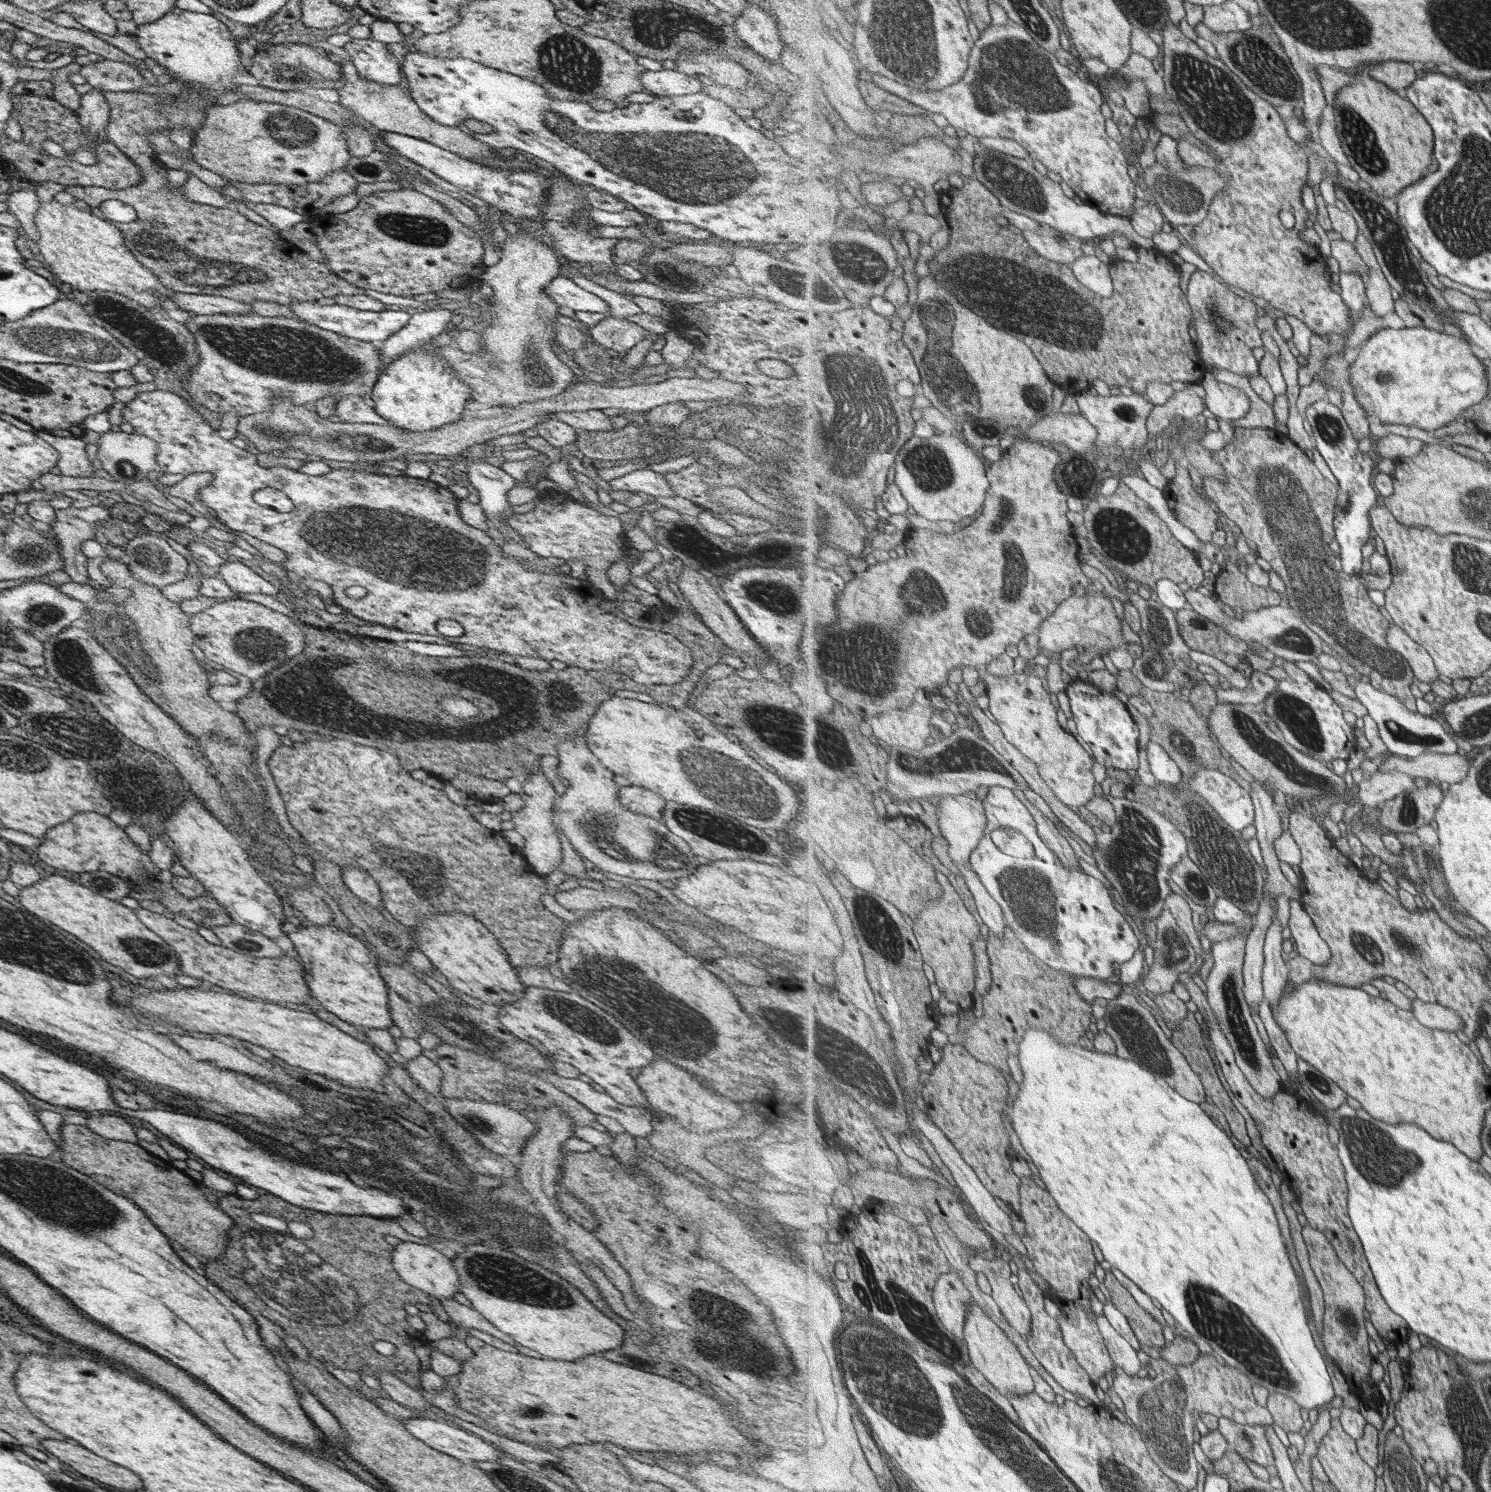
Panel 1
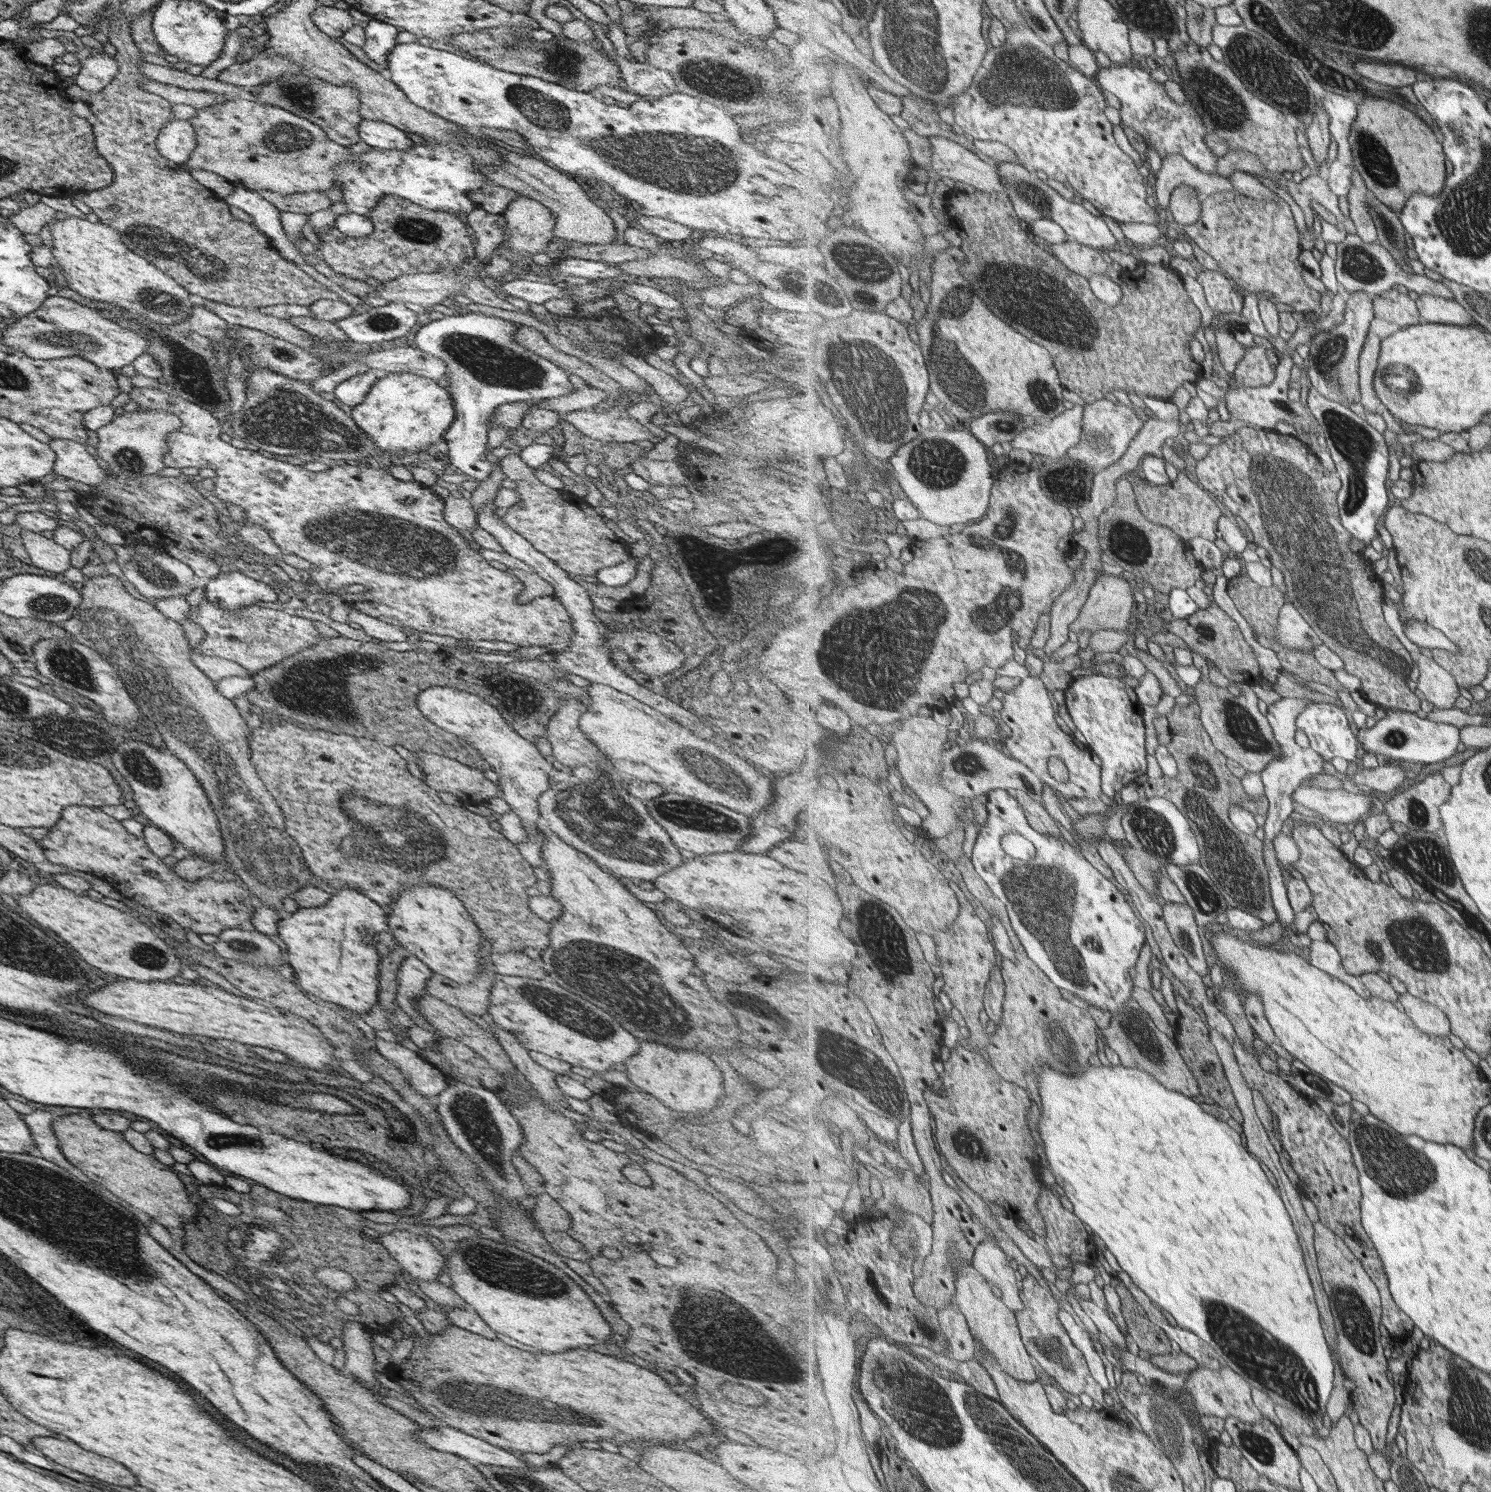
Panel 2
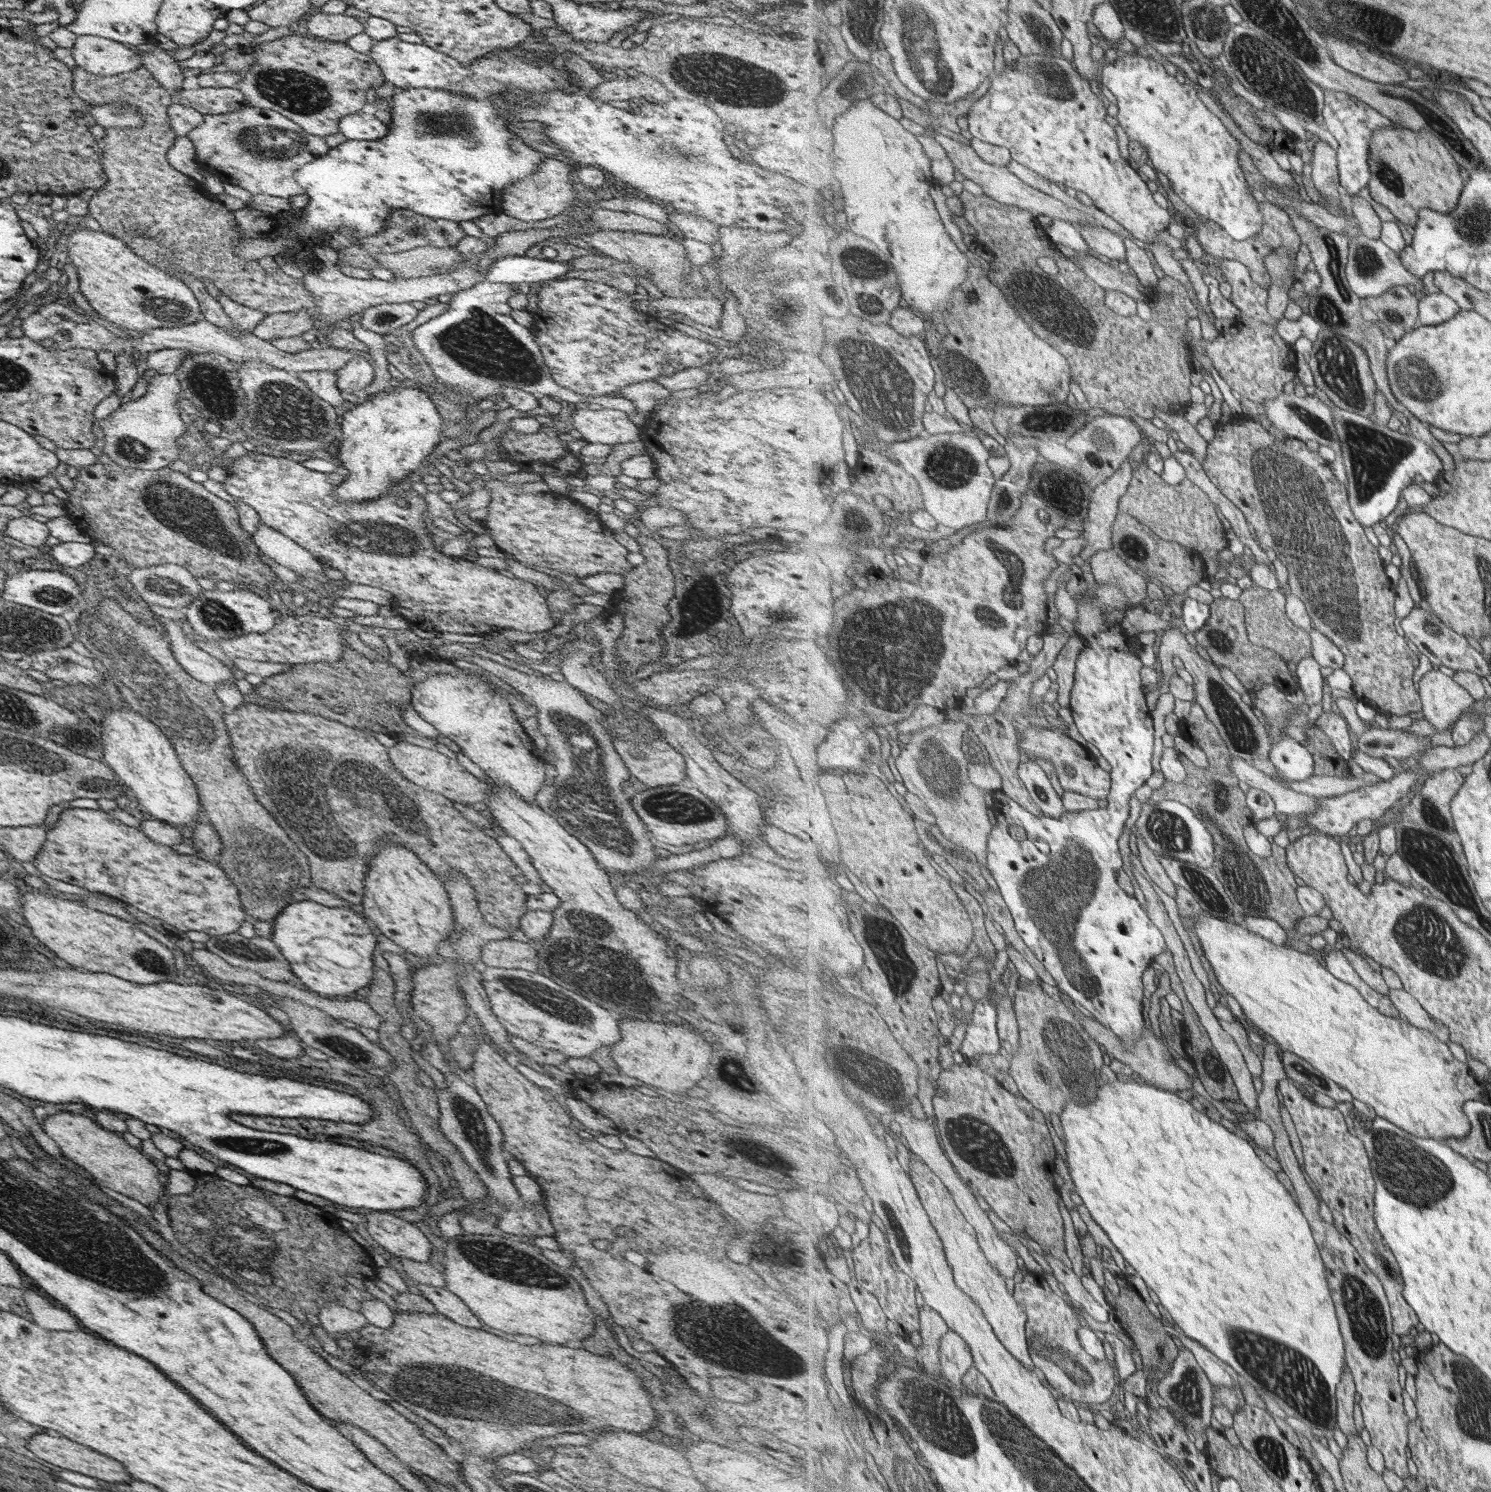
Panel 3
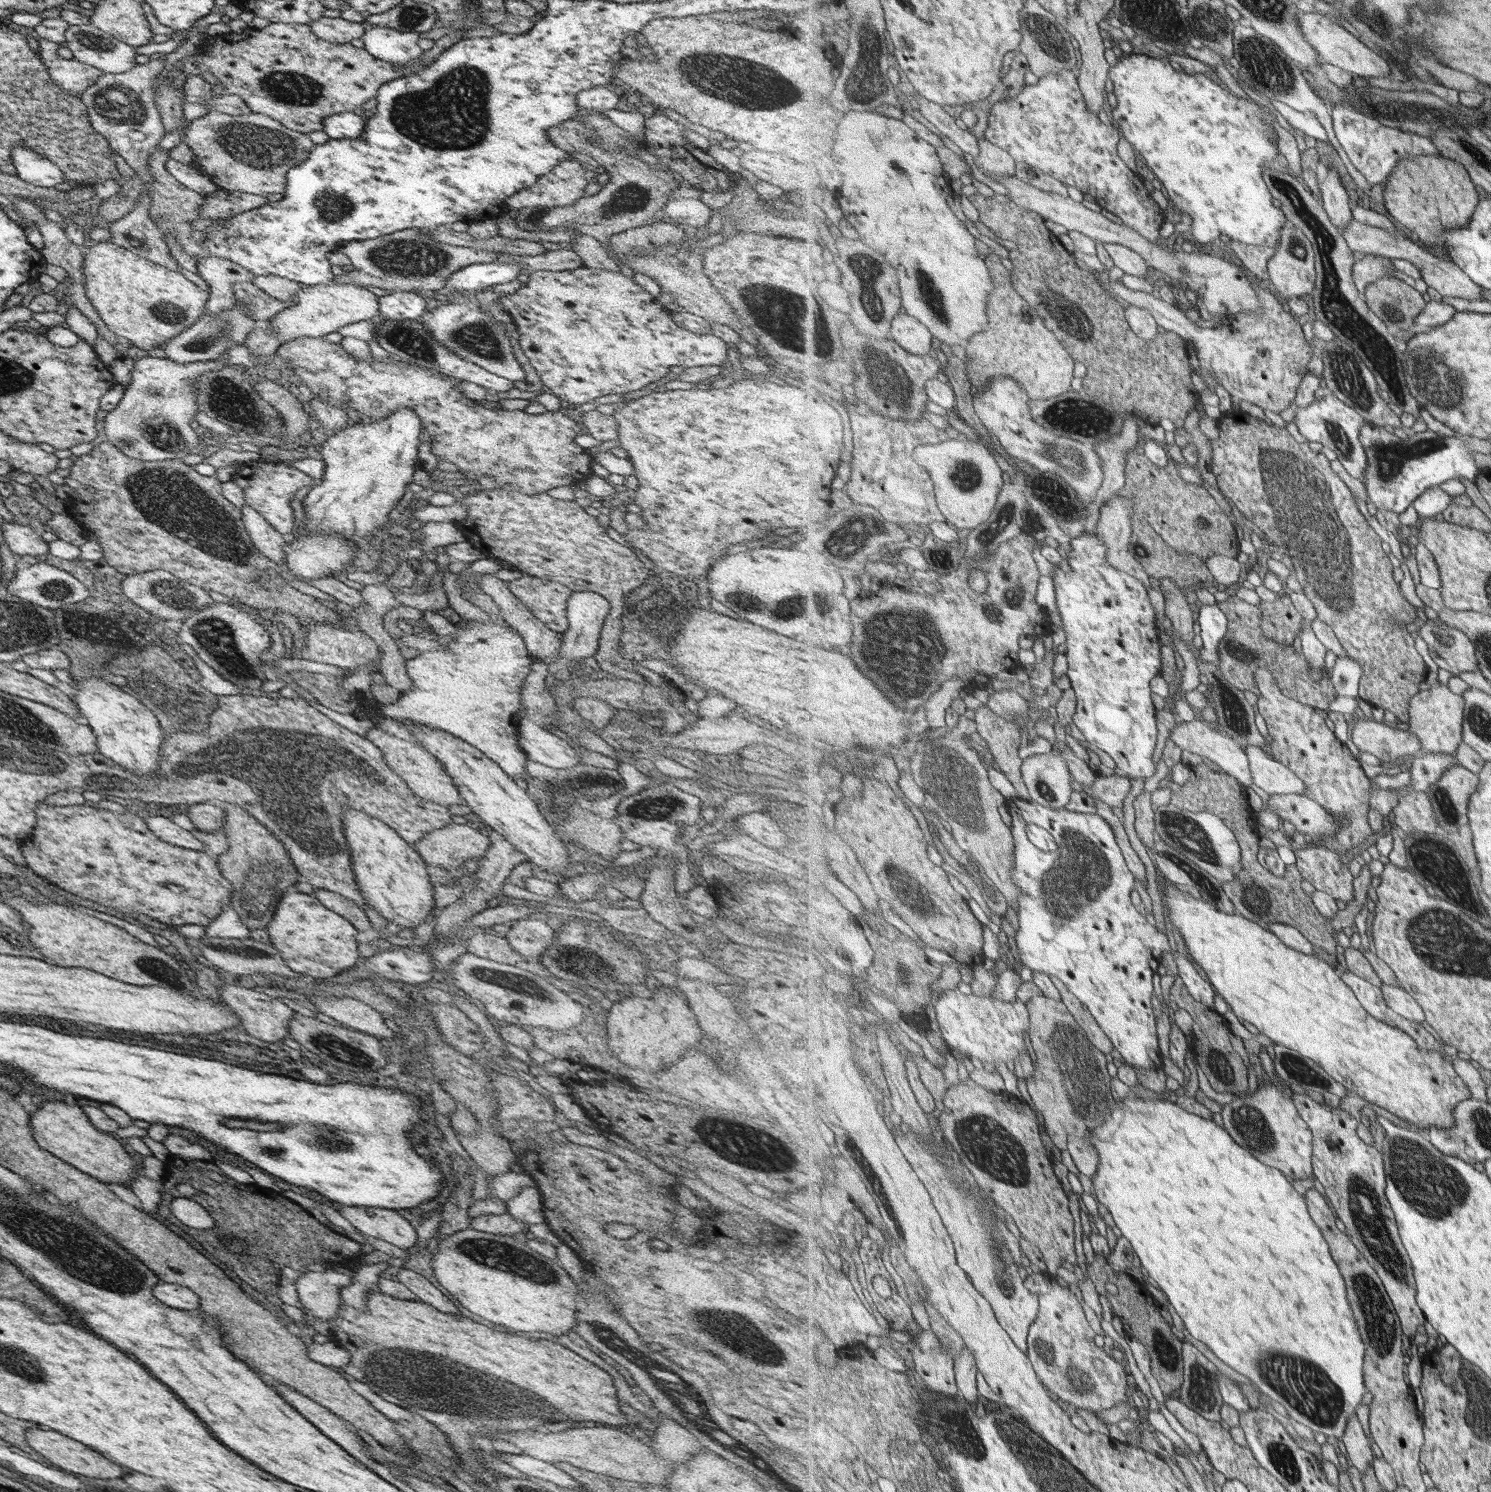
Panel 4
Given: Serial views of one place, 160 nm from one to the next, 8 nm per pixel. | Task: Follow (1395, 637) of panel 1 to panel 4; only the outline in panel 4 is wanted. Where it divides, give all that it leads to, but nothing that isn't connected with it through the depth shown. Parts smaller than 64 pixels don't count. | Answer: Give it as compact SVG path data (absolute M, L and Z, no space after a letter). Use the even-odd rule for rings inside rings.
M1442 683L1421 691L1410 700L1408 730L1420 738L1422 754L1427 752L1455 754L1459 750L1459 744L1464 742L1465 707L1466 702L1462 695L1451 690L1448 684Z

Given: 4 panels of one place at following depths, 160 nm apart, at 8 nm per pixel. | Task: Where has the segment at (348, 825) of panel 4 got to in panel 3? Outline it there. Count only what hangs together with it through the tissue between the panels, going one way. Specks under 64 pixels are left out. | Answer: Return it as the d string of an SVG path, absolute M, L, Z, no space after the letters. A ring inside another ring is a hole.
M385 841L371 858L363 882L363 914L373 921L380 934L399 945L405 953L434 960L437 948L453 930L453 911L442 880L405 846Z

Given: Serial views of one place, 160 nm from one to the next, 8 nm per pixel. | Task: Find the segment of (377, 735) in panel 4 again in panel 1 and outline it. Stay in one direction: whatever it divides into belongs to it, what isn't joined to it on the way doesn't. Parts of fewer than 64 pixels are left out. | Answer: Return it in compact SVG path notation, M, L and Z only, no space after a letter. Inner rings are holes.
M457 771L450 777L448 783L465 792L476 800L499 800L502 796L511 793L506 785L499 780L487 779L465 771Z

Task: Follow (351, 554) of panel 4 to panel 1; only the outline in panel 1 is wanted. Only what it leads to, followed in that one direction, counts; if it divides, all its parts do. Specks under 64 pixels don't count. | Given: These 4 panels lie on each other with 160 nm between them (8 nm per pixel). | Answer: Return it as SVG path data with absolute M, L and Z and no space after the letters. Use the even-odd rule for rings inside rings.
M429 341L429 344L426 343L424 346L414 348L405 352L401 357L397 357L395 361L384 366L379 374L375 386L371 388L369 398L373 402L372 409L389 425L399 430L409 431L409 433L423 433L460 420L467 407L466 400L470 399L471 389L467 387L465 380L457 377L457 371L454 370L454 367L449 367L439 361L439 357L434 352L436 348Z

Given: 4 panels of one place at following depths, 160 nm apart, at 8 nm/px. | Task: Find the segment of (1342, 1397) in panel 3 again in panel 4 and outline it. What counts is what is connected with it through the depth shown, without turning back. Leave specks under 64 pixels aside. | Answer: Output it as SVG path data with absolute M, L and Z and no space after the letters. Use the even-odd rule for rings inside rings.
M1355 1414L1349 1419L1347 1430L1340 1439L1345 1446L1346 1458L1363 1475L1369 1467L1373 1466L1375 1456L1371 1451L1369 1436L1365 1434L1363 1424L1361 1424L1361 1420Z

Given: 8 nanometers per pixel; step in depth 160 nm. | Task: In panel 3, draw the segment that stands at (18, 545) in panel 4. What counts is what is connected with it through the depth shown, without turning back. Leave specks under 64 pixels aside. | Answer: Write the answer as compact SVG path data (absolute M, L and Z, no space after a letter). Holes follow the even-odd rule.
M19 517L7 521L3 534L25 543L27 546L36 547L45 544L47 536L51 534L50 525L43 519L36 520L29 517Z

